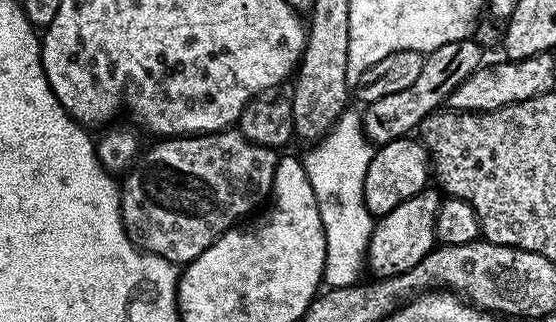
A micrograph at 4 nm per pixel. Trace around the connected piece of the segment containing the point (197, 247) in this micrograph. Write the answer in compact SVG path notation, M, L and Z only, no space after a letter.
M233 127L220 133L182 135L158 142L138 156L132 168L124 174L125 182L120 182L121 218L126 235L137 248L184 267L203 255L217 237L222 237L227 230L266 204L273 191L273 176L279 157L274 150L251 143Z

